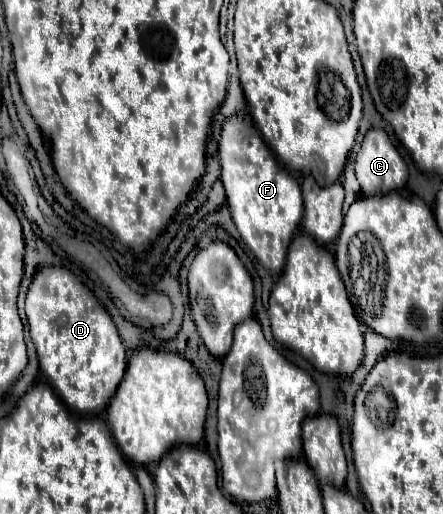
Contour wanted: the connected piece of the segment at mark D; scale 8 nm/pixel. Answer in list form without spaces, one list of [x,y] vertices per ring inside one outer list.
[[[42,268],[36,272],[26,294],[26,318],[30,324],[30,336],[38,350],[40,370],[52,382],[58,396],[74,410],[104,408],[114,396],[126,370],[126,348],[106,308],[98,304],[98,300],[72,272],[64,268]]]

